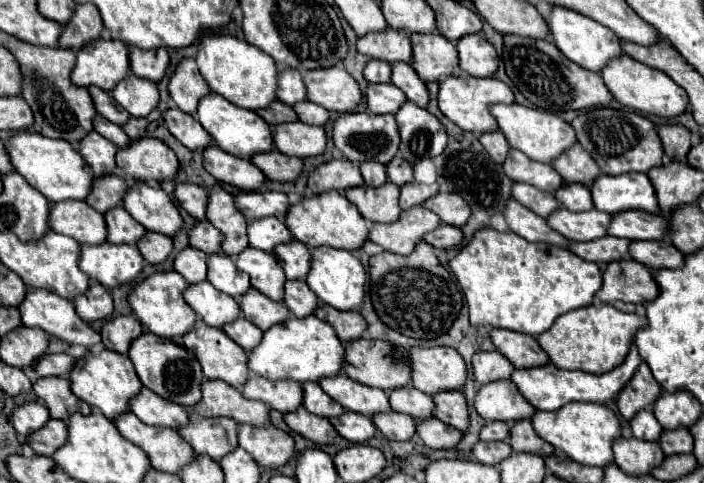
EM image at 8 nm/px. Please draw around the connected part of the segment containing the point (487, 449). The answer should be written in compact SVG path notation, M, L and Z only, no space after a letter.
M477 442L473 446L473 458L481 464L489 464L489 466L497 466L501 460L505 460L505 456L513 454L513 450L509 448L507 442Z

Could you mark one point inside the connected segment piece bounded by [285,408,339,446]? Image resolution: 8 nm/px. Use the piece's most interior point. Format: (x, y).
(320, 431)

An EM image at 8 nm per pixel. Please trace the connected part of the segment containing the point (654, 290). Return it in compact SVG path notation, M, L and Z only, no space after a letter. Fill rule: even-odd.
M633 258L611 262L603 272L603 288L597 292L597 298L609 304L615 300L645 304L653 302L657 296L659 286L653 272Z

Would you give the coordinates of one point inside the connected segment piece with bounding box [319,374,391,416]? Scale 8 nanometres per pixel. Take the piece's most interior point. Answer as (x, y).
(352, 396)

